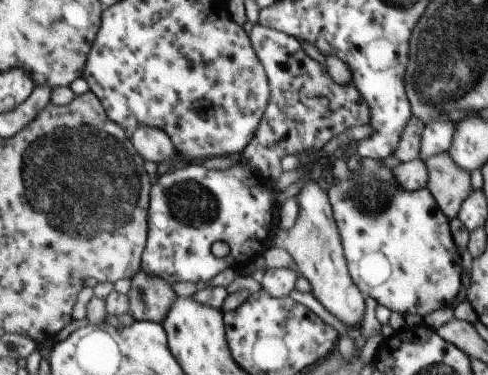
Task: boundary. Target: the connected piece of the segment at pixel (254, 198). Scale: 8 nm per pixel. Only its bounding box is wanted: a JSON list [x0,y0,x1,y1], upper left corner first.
[142,162,275,285]

